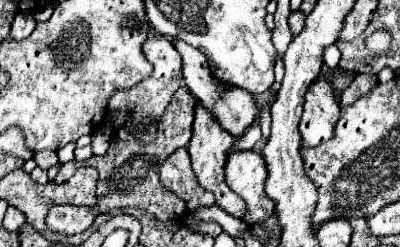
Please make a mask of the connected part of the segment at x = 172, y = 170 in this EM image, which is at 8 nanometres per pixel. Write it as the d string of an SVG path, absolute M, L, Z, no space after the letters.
M186 147L174 151L160 167L160 183L188 203L188 211L196 207L214 205L214 195L202 189L194 177Z

